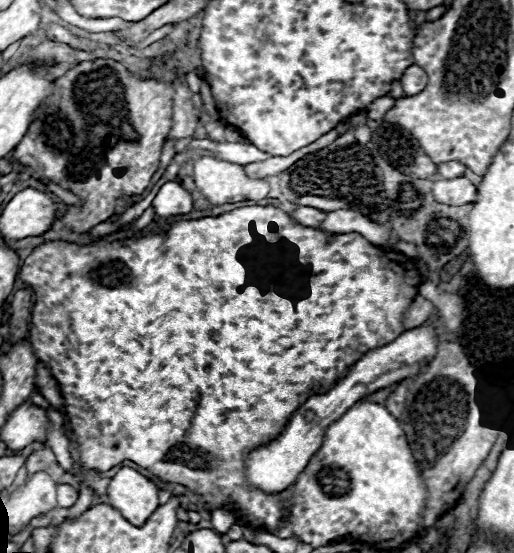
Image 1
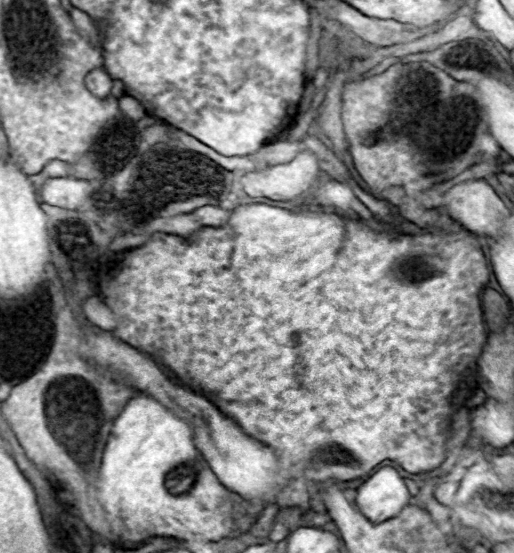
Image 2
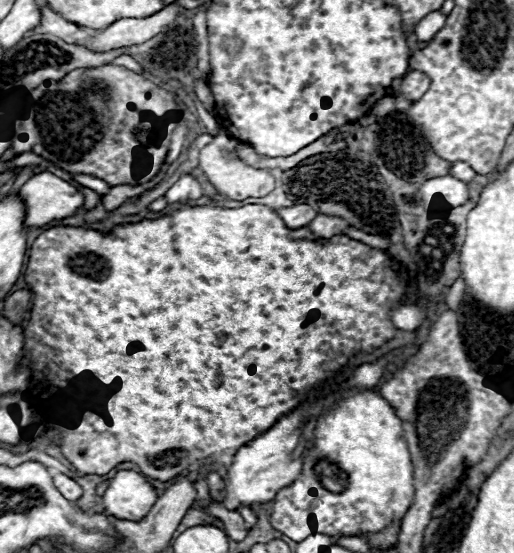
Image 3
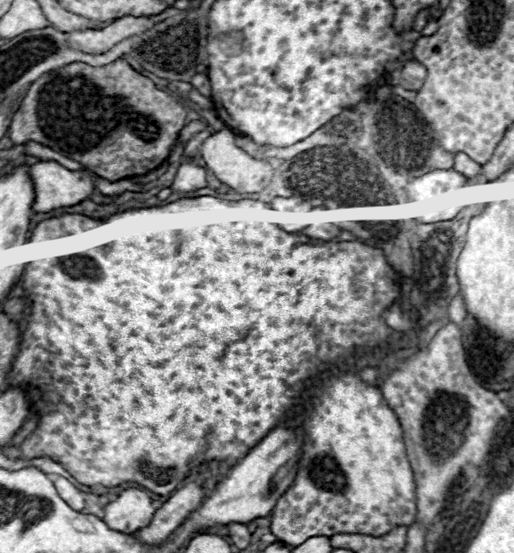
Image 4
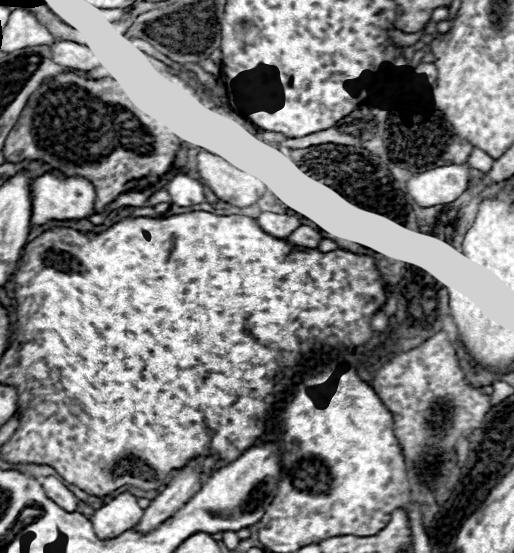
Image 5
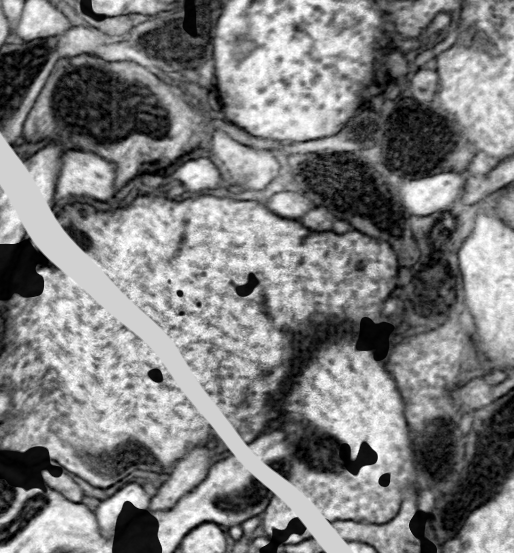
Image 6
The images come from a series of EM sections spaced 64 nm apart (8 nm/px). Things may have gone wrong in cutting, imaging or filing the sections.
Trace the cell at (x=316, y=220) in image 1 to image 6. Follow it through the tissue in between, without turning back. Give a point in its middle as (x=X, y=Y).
(x=287, y=205)

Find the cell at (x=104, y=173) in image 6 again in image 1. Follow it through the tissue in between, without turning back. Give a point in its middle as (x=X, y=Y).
(x=31, y=213)

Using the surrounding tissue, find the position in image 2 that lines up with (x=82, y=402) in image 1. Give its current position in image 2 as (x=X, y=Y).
(x=431, y=402)

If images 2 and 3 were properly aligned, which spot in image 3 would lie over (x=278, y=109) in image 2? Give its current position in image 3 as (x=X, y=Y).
(x=235, y=109)

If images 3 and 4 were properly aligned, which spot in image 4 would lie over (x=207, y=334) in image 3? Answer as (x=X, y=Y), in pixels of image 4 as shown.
(x=208, y=342)

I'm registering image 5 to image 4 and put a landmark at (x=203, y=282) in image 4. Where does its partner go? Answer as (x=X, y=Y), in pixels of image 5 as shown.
(x=194, y=285)

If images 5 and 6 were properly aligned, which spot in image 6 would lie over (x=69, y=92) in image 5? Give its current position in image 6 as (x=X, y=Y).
(x=85, y=76)

